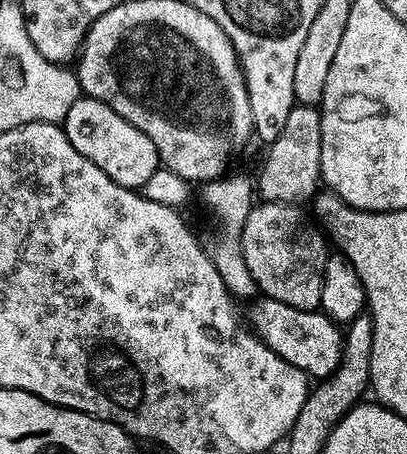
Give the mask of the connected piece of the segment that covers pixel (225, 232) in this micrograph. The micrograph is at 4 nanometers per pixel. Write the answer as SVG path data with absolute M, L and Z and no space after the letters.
M226 175L222 179L213 179L200 188L201 195L206 205L219 221L219 233L214 249L211 249L211 256L214 267L221 274L221 279L225 281L226 288L231 295L238 300L254 300L259 293L253 275L249 267L245 265L244 253L240 245L241 233L244 231L245 220L251 208L255 204L255 181L247 175Z

